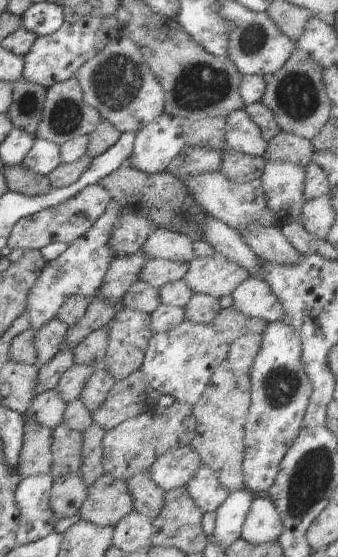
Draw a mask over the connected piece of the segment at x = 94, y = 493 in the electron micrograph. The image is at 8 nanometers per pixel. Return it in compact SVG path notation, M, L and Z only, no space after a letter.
M109 473L99 476L86 487L88 494L81 504L80 515L87 522L114 527L134 509L125 481L113 478Z

